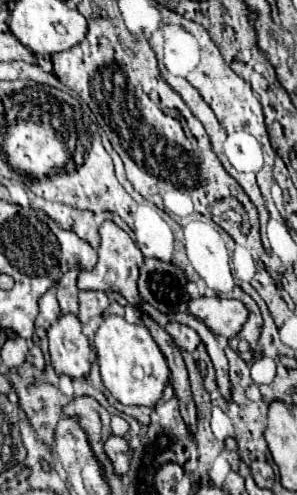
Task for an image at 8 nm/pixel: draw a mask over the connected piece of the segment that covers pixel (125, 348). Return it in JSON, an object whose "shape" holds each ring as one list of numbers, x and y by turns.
{"shape":[[110,315,100,323,94,335,94,349,98,355,102,383,114,395,114,399,118,399,122,405,156,405,156,401,162,397,164,385,168,383,170,369,146,325,130,325,124,317]]}

